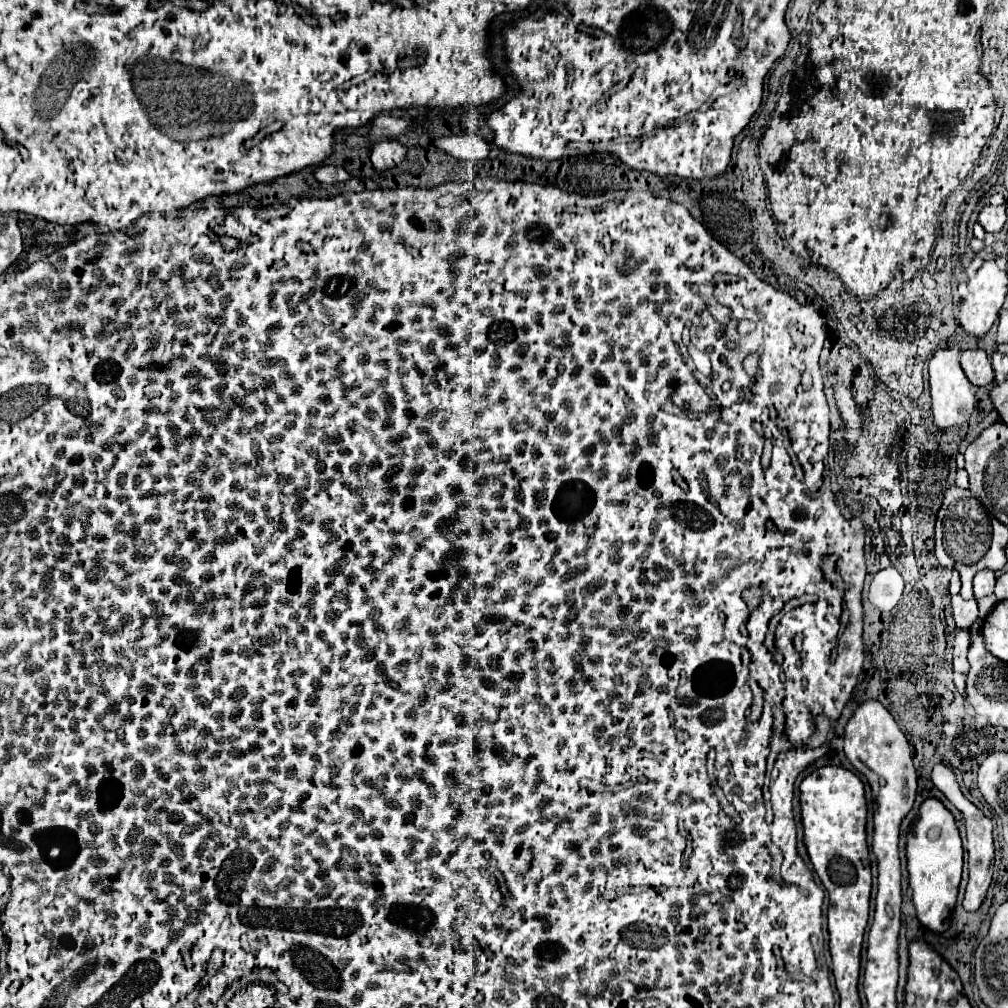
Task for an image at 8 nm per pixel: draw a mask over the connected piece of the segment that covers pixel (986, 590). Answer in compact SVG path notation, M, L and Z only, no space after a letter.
M982 569L976 573L974 577L974 597L982 599L994 593L994 585L996 585L996 575L990 569Z

